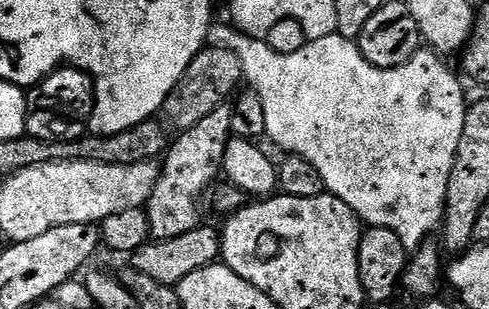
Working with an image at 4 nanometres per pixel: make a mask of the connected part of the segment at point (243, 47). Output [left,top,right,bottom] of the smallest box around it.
[226,32,470,244]

